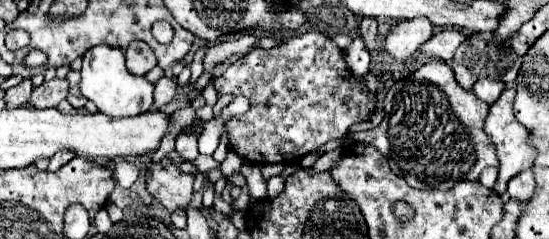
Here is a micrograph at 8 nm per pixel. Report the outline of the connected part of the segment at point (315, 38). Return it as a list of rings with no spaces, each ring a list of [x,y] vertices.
[[[307,31],[303,35],[289,37],[283,45],[273,49],[253,49],[243,59],[235,61],[221,77],[215,79],[215,89],[219,95],[233,93],[243,95],[251,101],[251,111],[245,115],[237,115],[227,121],[227,137],[231,149],[249,163],[265,165],[265,163],[287,163],[299,159],[307,153],[317,151],[331,139],[339,139],[347,133],[353,123],[361,123],[369,117],[369,111],[375,109],[375,89],[379,81],[375,75],[367,75],[367,91],[363,85],[351,75],[345,65],[343,51],[323,33]]]

